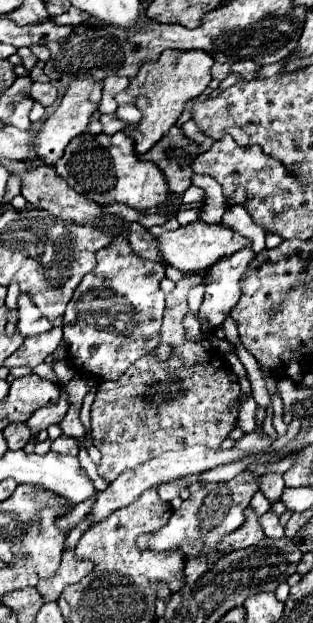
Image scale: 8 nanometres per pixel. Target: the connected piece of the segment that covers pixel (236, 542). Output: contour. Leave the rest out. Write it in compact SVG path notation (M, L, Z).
M248 507L244 511L244 523L232 531L230 535L224 535L220 539L220 543L216 545L216 551L226 555L226 553L232 553L232 551L238 551L238 549L246 549L246 547L252 547L256 543L260 543L264 539L264 531L258 523L258 515L254 513L252 507Z

